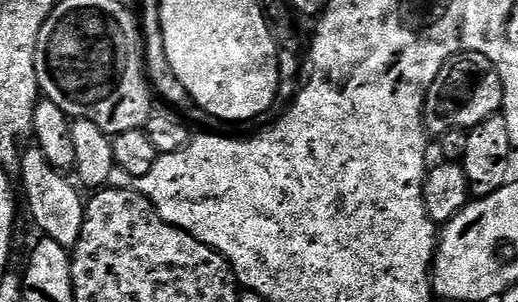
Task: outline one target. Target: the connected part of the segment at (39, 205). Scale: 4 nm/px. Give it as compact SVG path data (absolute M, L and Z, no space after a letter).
M30 145L23 150L20 180L26 190L26 203L30 206L30 215L36 226L42 230L41 234L56 241L56 245L73 249L76 241L80 241L80 229L84 229L84 213L86 205L84 195L73 182L69 183L67 176L56 170L44 157L37 145Z

